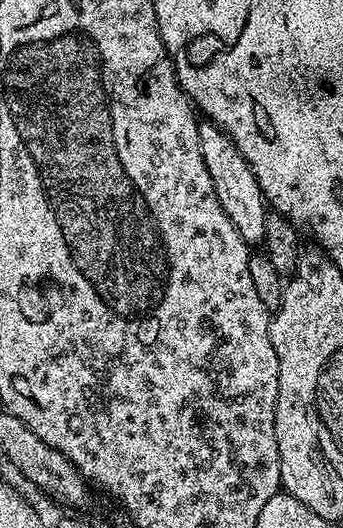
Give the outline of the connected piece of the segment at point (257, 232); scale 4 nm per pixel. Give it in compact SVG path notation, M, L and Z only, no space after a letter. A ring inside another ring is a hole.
M206 118L199 120L199 141L201 142L201 156L205 158L209 178L213 178L213 190L221 202L221 210L229 214L229 222L237 226L241 238L247 245L262 245L269 205L249 162L245 162L241 150L237 150L235 143Z

